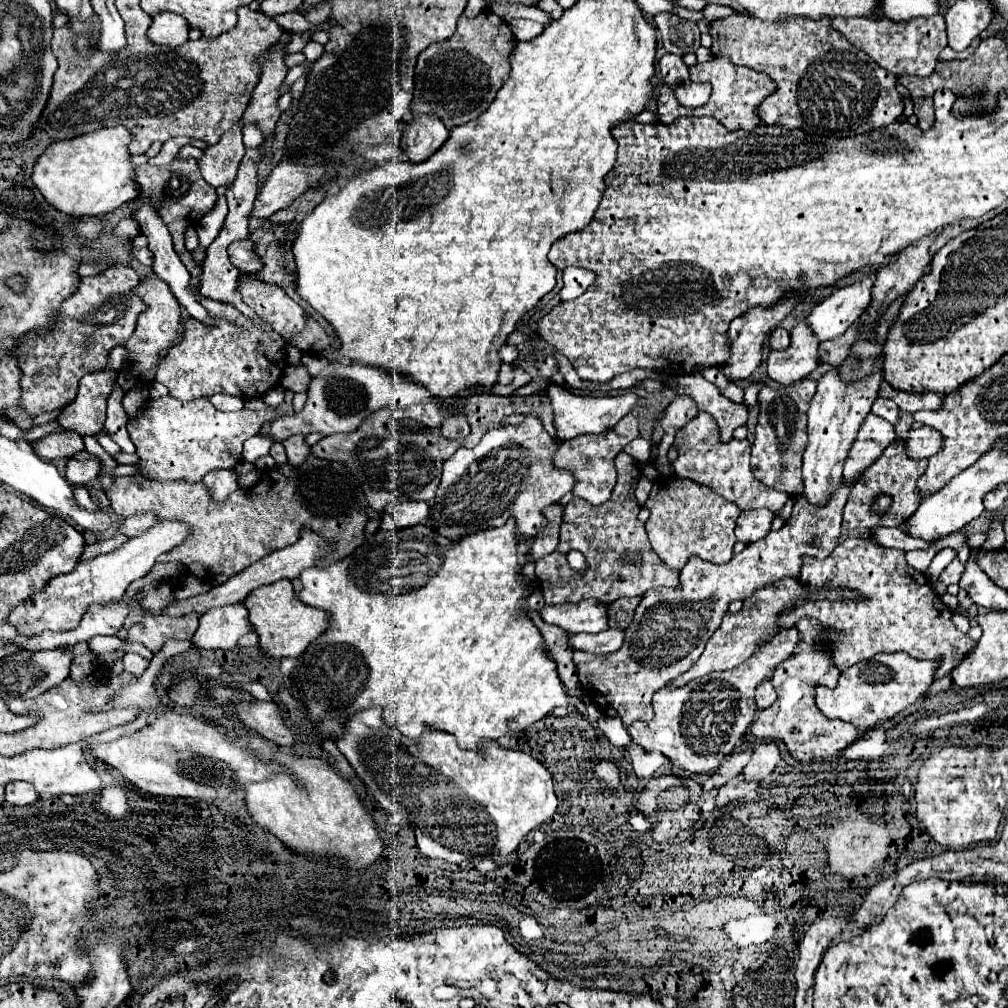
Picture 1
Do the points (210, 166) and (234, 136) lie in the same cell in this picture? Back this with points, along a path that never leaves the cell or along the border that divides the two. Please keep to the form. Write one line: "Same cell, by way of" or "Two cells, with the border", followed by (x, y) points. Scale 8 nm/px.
Same cell, by way of (212, 171), (218, 167)

